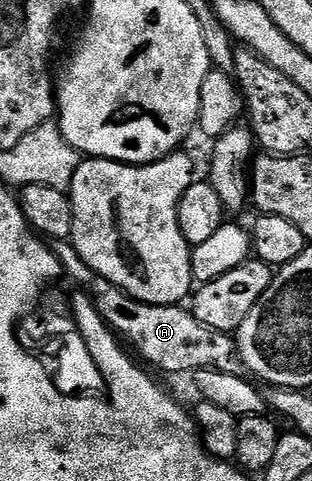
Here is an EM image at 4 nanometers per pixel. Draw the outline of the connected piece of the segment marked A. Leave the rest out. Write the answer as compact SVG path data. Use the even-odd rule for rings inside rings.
M71 241L52 242L51 247L54 256L62 264L67 281L72 281L69 283L75 289L83 290L87 298L92 299L98 316L102 316L105 324L137 355L140 353L139 357L149 367L157 366L168 374L191 375L197 370L217 370L230 372L230 376L245 376L244 361L240 359L236 339L232 334L210 328L210 324L202 324L187 305L151 306L130 297L122 288L110 284L106 276L98 276L98 272L94 272L94 268L90 268L90 264L78 256Z

